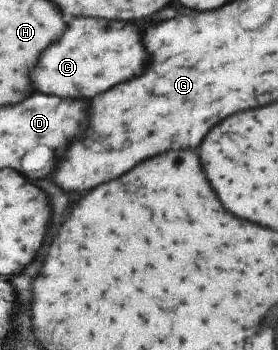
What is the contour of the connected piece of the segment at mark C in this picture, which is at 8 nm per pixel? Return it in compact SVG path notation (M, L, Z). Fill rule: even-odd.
M74 19L62 39L48 47L32 71L32 85L46 95L92 99L110 87L140 77L150 59L134 23L106 21L106 19Z

